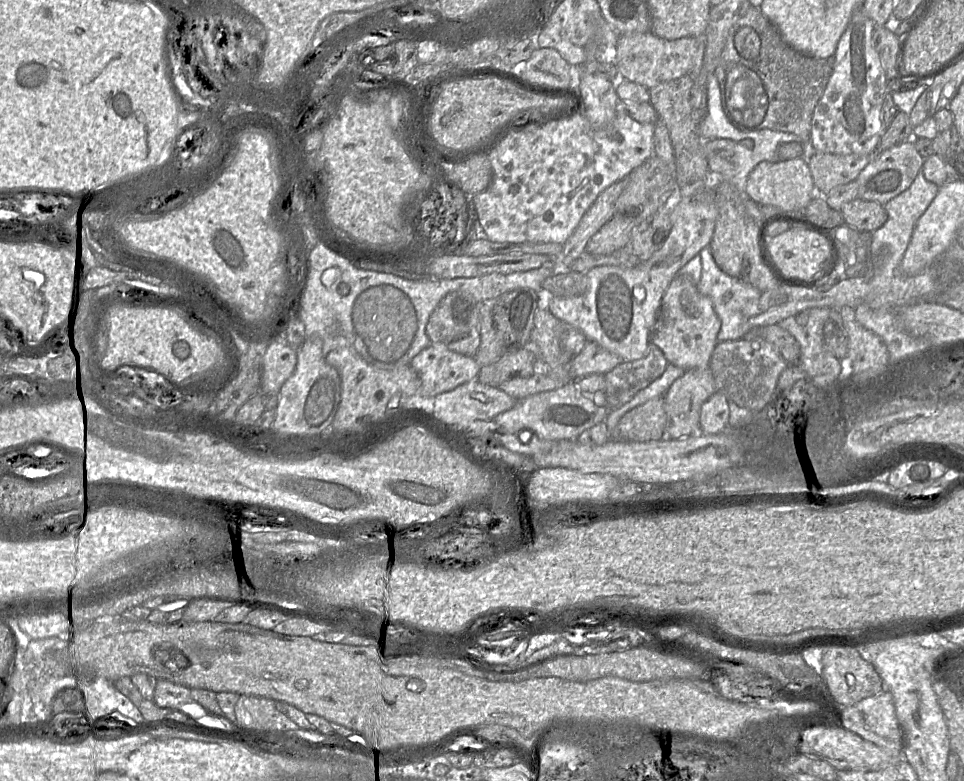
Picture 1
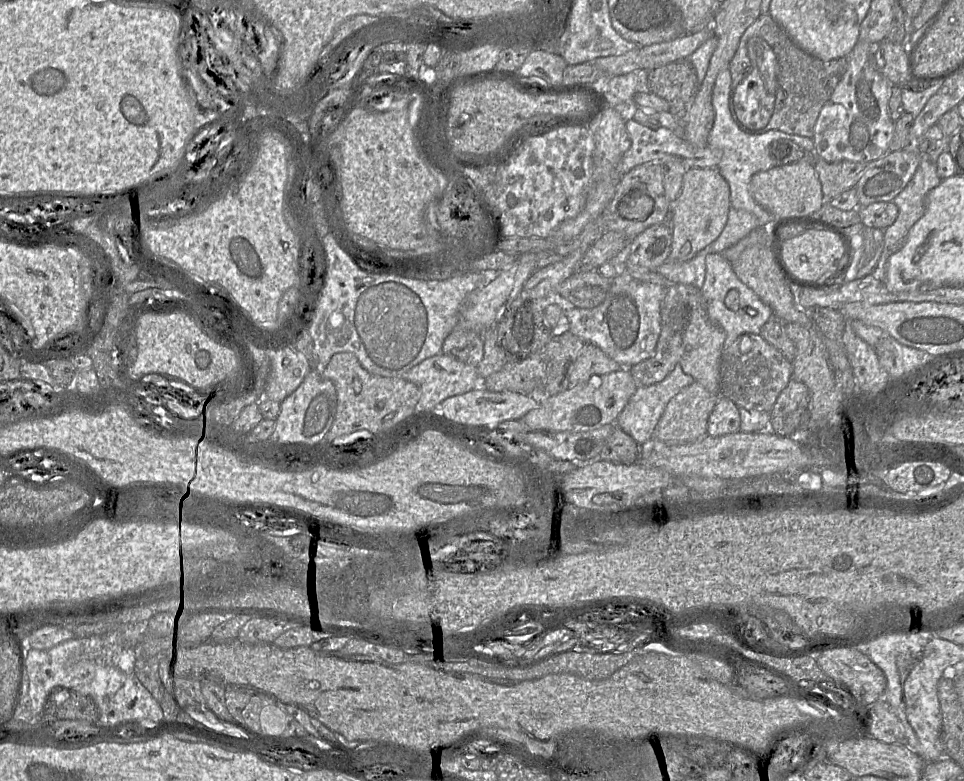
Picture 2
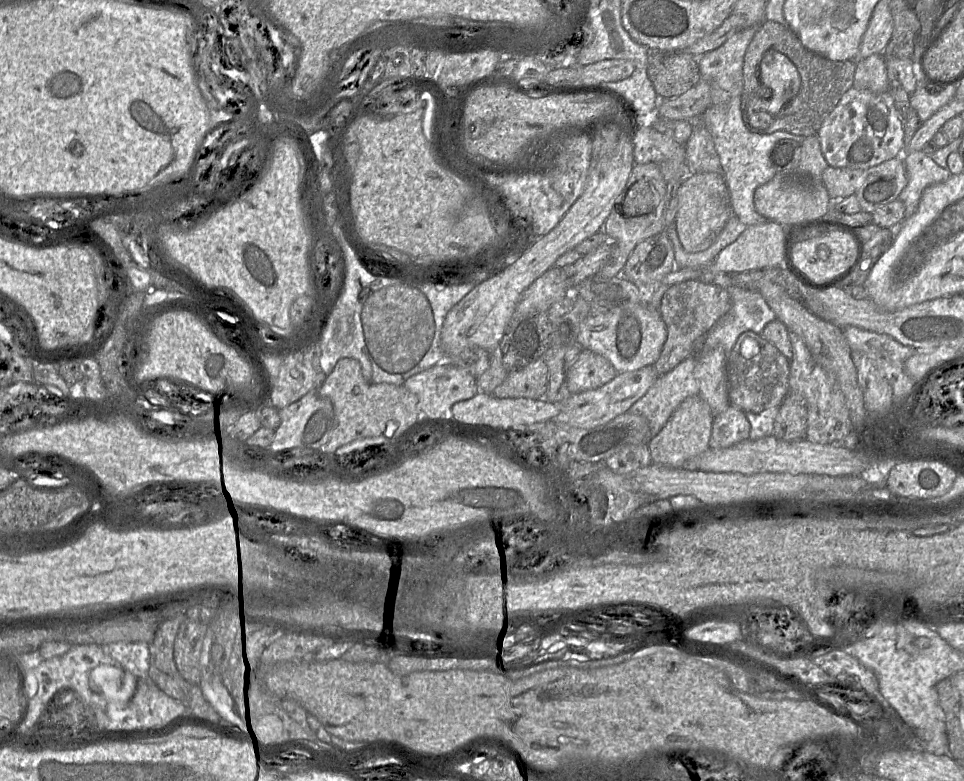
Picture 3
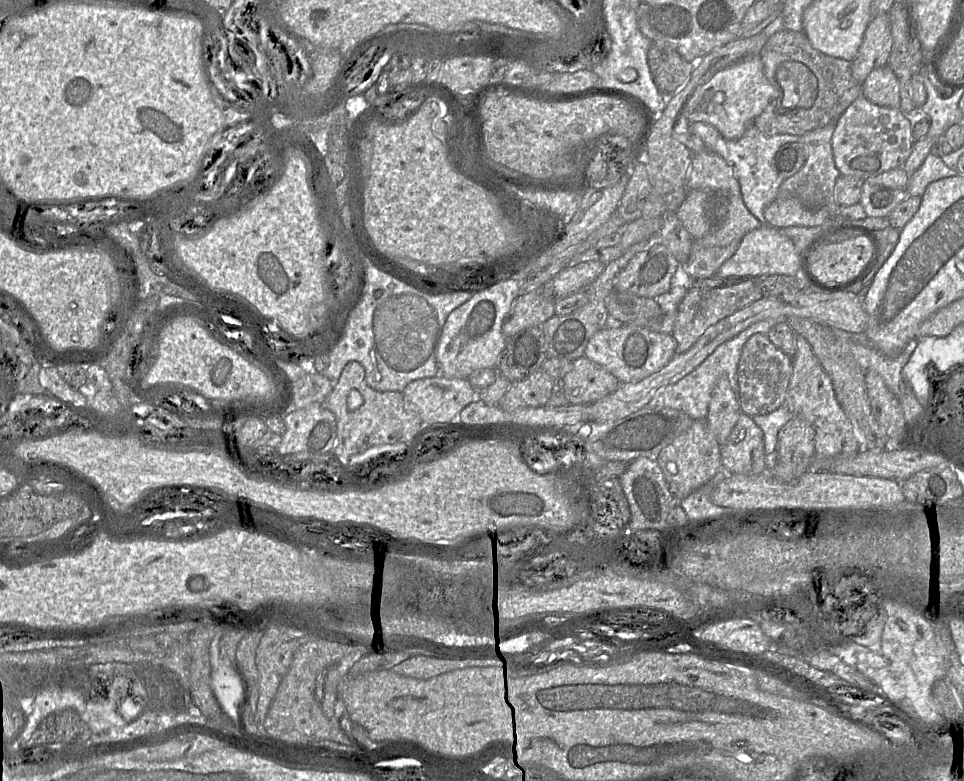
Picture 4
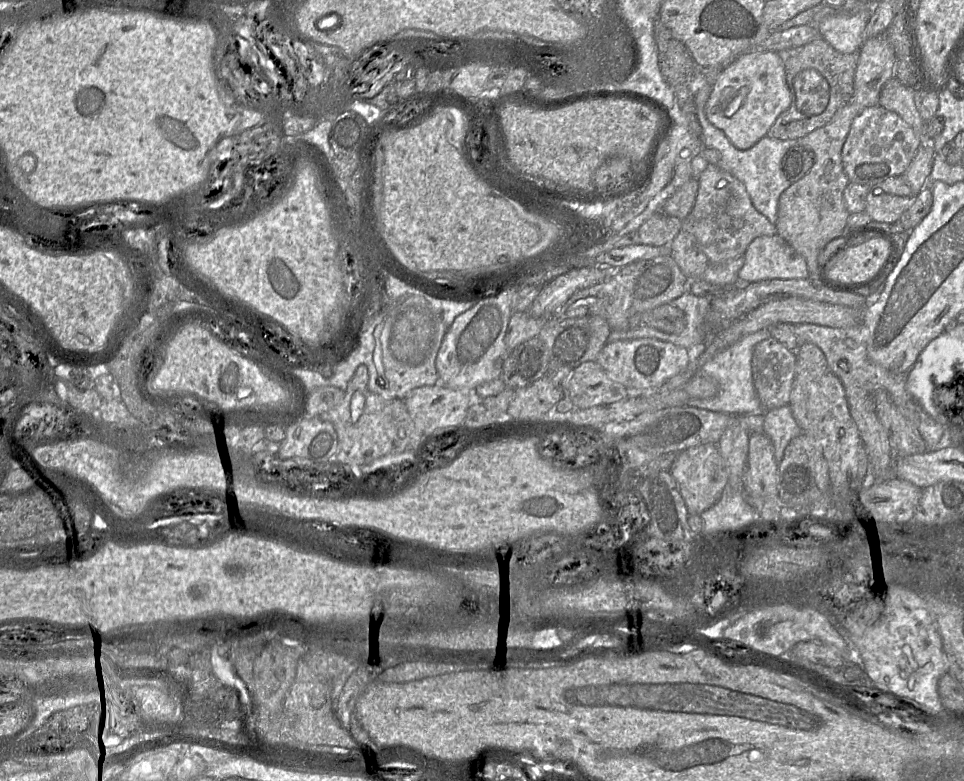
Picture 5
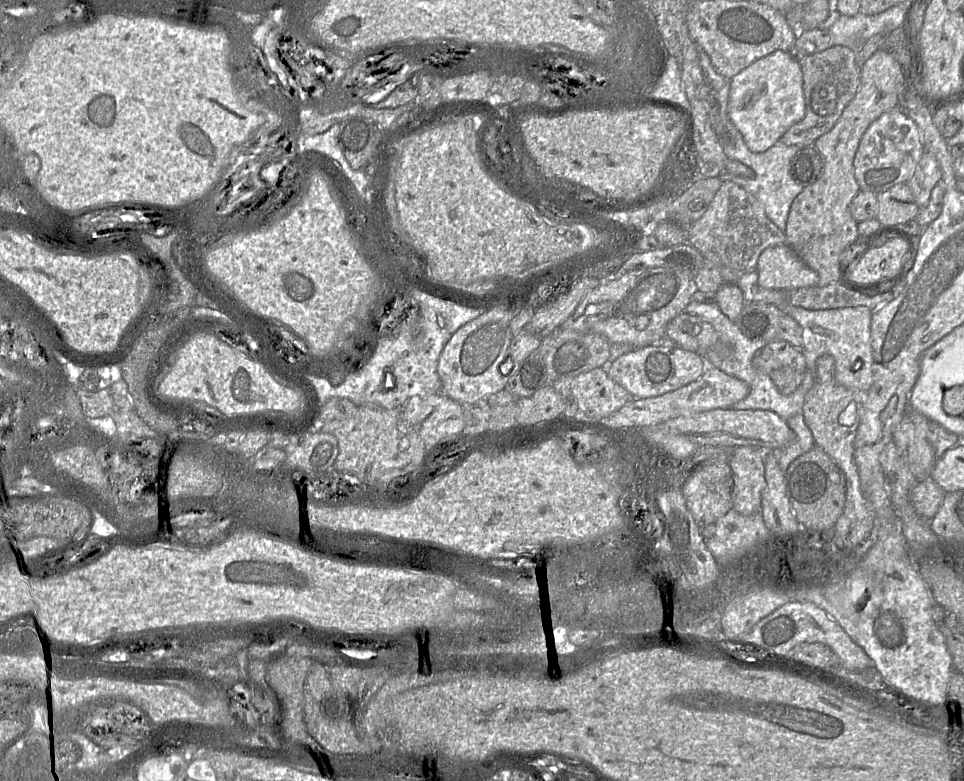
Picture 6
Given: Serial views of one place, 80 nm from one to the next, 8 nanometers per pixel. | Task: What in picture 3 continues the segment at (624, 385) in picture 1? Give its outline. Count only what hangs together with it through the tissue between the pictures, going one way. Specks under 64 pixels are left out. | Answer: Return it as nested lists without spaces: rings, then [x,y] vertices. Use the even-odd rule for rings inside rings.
[[[688,280],[668,286],[660,305],[660,314],[666,326],[667,338],[658,360],[653,365],[657,374],[662,376],[668,373],[686,359],[693,352],[696,341],[710,331],[720,318],[728,313],[730,308],[731,299],[728,292],[713,283],[705,283],[701,280]]]

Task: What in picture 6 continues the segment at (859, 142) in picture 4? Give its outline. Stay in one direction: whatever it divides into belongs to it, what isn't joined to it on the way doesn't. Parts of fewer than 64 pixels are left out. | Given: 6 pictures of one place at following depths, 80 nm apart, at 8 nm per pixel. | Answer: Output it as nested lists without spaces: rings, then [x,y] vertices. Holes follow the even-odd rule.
[[[901,108],[887,111],[870,124],[860,140],[853,162],[855,178],[861,190],[887,191],[909,180],[924,153],[915,122]]]

